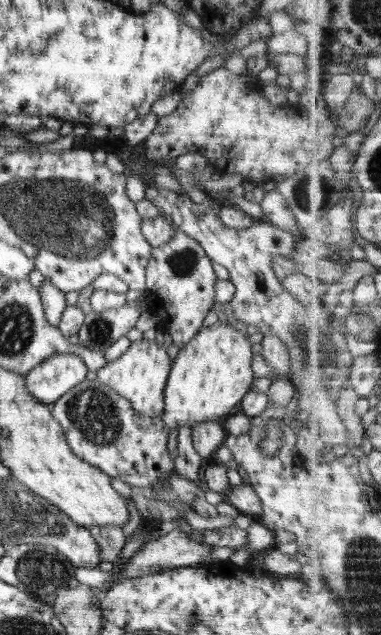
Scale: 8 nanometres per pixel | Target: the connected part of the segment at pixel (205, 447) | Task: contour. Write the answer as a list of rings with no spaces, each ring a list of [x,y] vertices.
[[[223,420],[194,423],[191,425],[191,429],[193,447],[202,458],[208,458],[216,453],[227,436]]]

